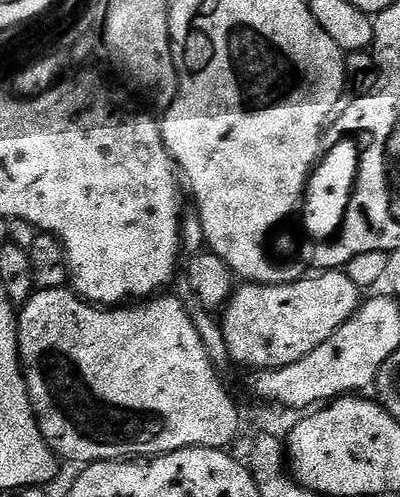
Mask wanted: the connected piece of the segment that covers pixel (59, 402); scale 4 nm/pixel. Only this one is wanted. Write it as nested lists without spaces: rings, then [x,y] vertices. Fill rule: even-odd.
[[[68,287],[42,288],[34,291],[33,297],[26,304],[20,305],[17,317],[17,337],[21,351],[21,366],[25,373],[29,400],[33,404],[33,413],[37,415],[37,424],[41,427],[43,438],[52,446],[62,461],[78,460],[78,465],[88,466],[99,460],[164,456],[166,452],[178,452],[184,448],[225,450],[230,447],[228,444],[237,436],[237,427],[241,424],[237,404],[229,397],[224,382],[217,377],[218,369],[209,357],[208,350],[204,348],[194,323],[187,316],[187,310],[173,294],[161,294],[148,302],[137,302],[132,306],[94,306],[82,300]]]

